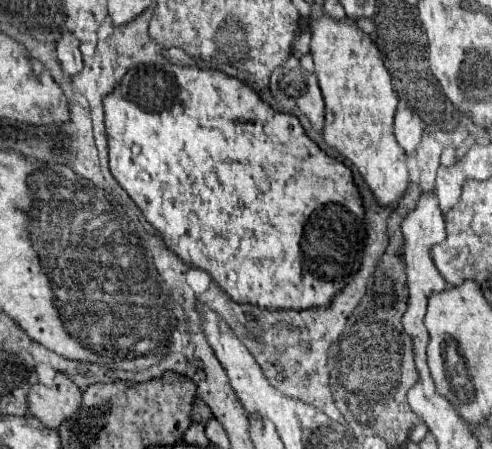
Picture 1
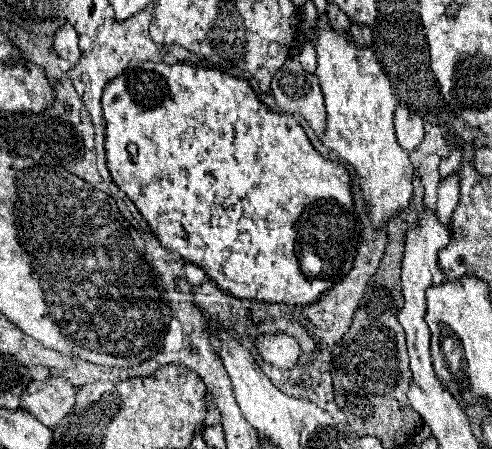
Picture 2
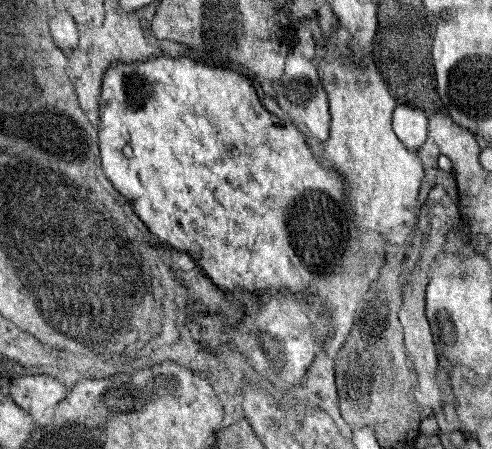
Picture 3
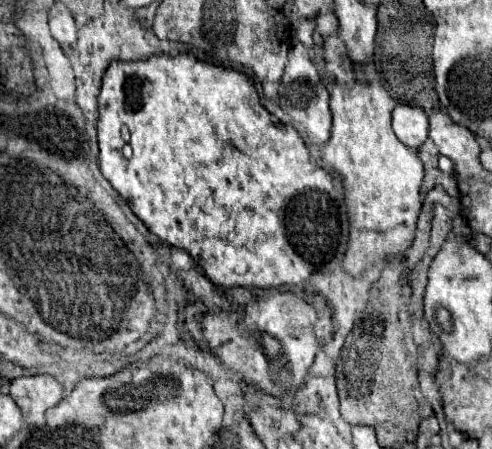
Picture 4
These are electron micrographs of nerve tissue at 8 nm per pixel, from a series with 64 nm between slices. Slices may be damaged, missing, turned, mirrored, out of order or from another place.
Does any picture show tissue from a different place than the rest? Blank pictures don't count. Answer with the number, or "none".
none

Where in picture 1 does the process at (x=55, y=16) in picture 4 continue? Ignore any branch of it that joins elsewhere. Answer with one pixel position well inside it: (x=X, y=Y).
(x=68, y=49)

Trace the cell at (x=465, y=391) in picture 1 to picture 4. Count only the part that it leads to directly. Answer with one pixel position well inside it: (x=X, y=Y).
(x=459, y=305)

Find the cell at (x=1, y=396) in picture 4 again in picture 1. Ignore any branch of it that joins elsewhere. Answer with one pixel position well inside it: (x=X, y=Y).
(x=26, y=436)

